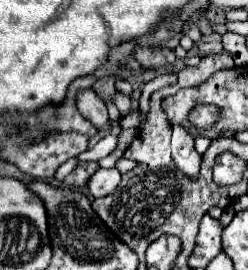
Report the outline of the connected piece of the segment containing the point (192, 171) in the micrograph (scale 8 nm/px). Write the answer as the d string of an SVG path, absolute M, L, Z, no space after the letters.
M178 125L172 133L172 159L186 179L194 181L198 177L202 157L194 151L194 139L186 133L184 127Z

